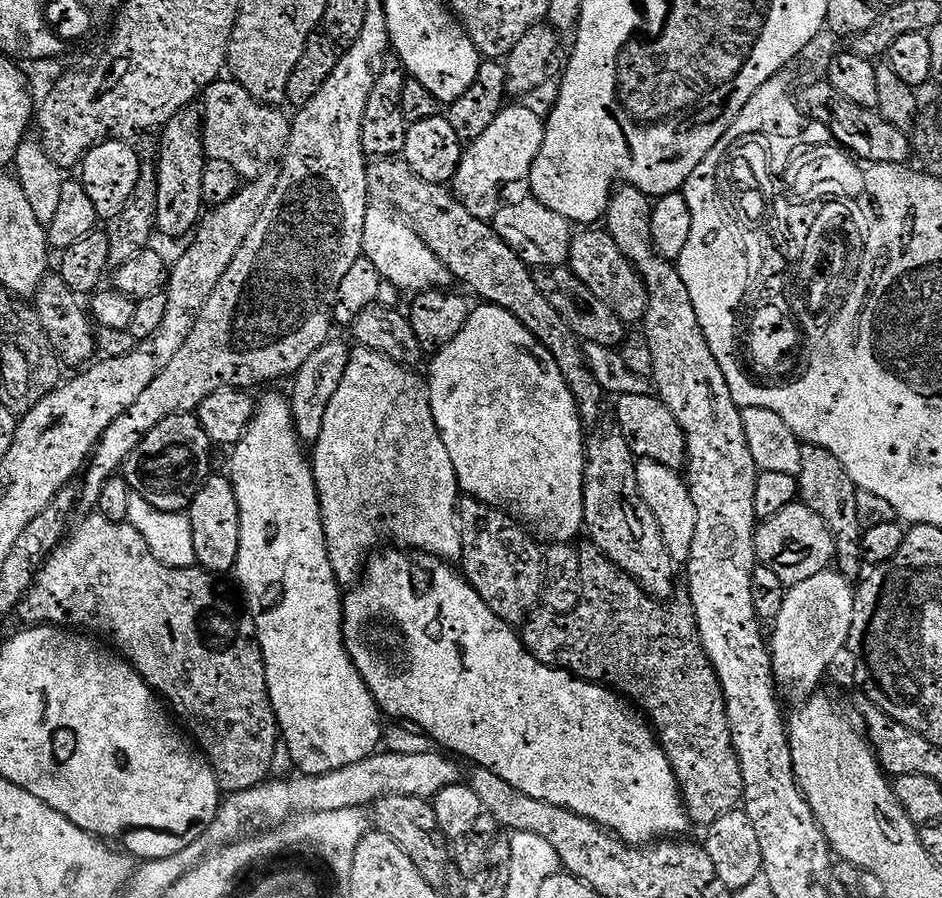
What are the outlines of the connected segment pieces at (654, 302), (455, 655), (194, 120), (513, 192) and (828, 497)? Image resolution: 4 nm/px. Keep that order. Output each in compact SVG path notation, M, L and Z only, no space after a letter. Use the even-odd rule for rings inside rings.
M631 186L617 187L608 202L606 231L614 242L618 242L618 250L622 250L622 254L626 254L628 261L635 266L648 291L648 309L642 321L642 335L648 341L650 354L654 354L651 379L655 391L661 400L672 400L671 408L680 408L680 412L692 412L692 408L696 408L696 412L700 412L700 408L728 408L724 400L728 400L730 386L724 388L726 378L720 380L722 370L702 334L702 326L698 326L698 314L694 314L694 302L690 302L686 282L682 282L679 267L673 261L671 264L663 260L652 245L652 204L653 201L642 190ZM688 396L692 396L692 400L704 400L704 404L688 404Z
M419 550L377 551L368 557L358 583L349 591L353 592L343 597L344 649L352 659L352 665L358 670L362 682L366 682L381 713L385 717L393 716L396 719L393 721L415 726L433 745L441 744L436 746L445 753L455 754L457 757L465 756L466 759L473 760L473 765L489 768L491 772L498 774L498 778L502 778L502 782L510 782L514 790L522 790L522 794L530 794L530 798L538 798L542 802L550 802L554 806L562 806L574 814L590 818L628 844L646 844L683 833L680 831L689 827L690 821L685 813L681 790L676 783L676 771L671 768L667 754L660 747L657 733L650 727L649 721L642 718L641 713L619 692L603 684L590 684L565 669L551 668L549 664L534 659L525 648L517 629L498 618L482 602L482 598L463 575L451 568L451 563L443 564L440 560L443 559L439 555Z
M199 107L184 108L174 118L167 121L159 133L158 158L154 164L157 170L157 231L170 237L187 237L201 219L204 203L201 198L202 174L205 173L207 159L204 155L202 139L202 112Z
M504 106L486 132L463 149L456 176L450 182L454 195L474 218L488 222L508 204L529 199L530 174L544 141L545 121L521 106Z
M801 443L802 450L802 470L798 477L798 496L803 504L826 526L830 526L832 537L836 539L835 567L843 575L855 578L862 569L862 557L860 555L860 537L862 535L862 523L860 524L860 512L856 509L856 496L858 489L854 481L846 474L842 462L830 454L822 446Z

